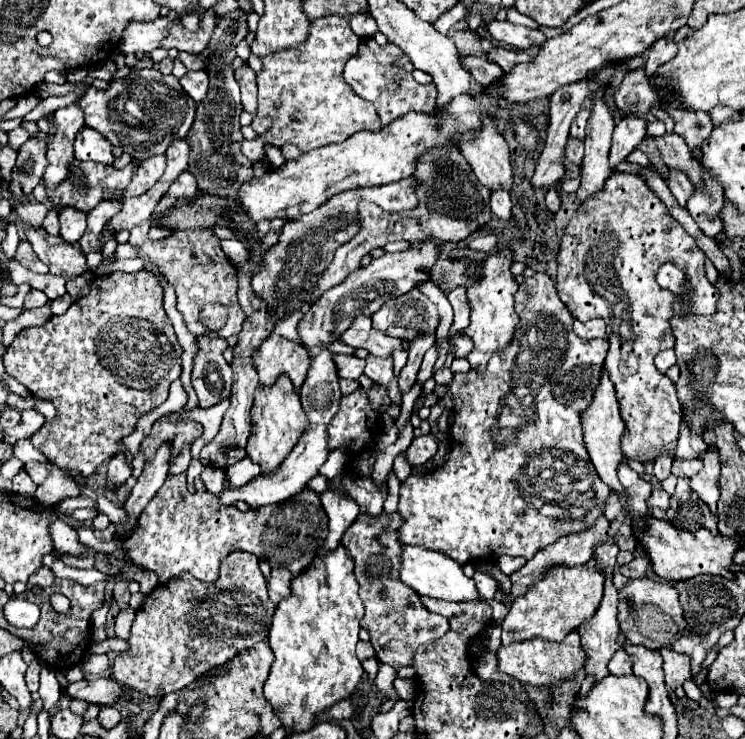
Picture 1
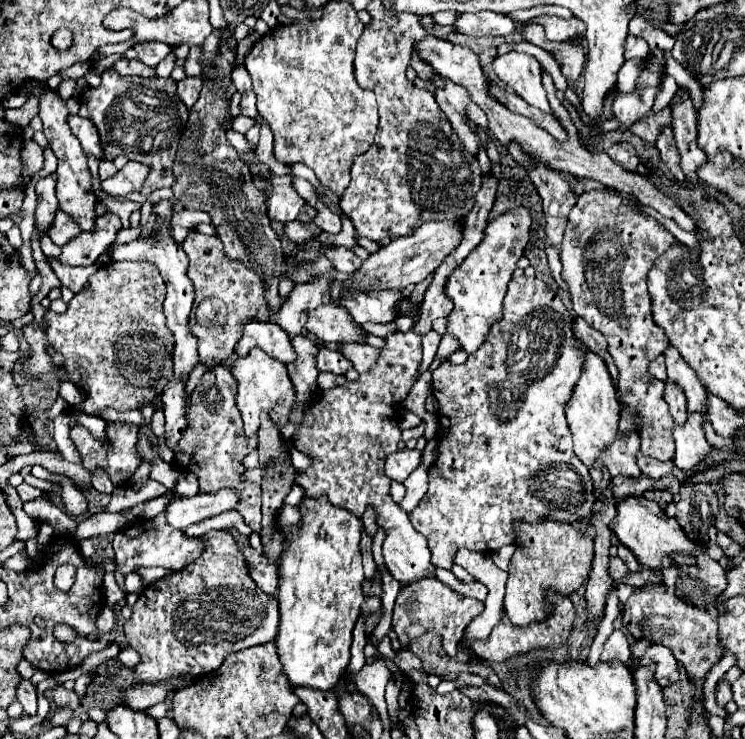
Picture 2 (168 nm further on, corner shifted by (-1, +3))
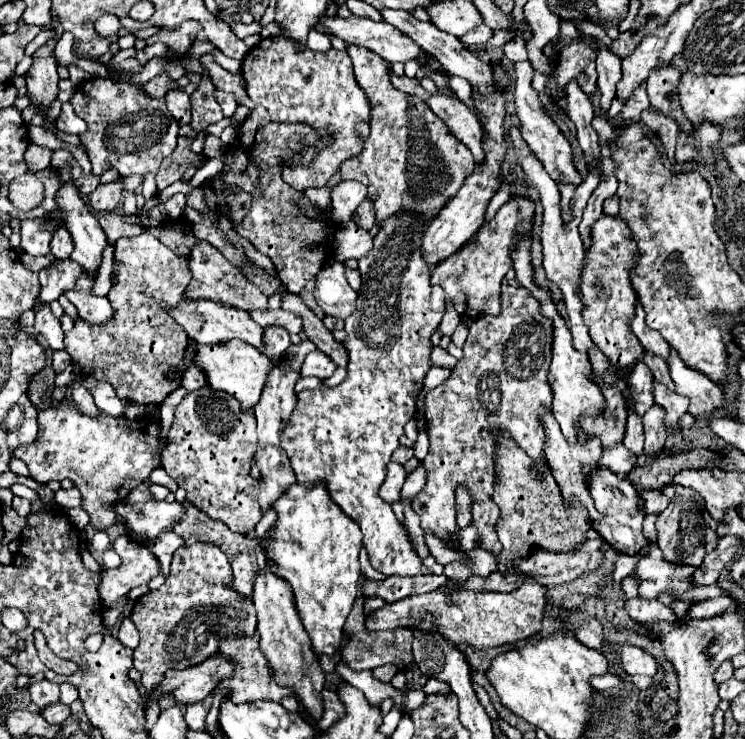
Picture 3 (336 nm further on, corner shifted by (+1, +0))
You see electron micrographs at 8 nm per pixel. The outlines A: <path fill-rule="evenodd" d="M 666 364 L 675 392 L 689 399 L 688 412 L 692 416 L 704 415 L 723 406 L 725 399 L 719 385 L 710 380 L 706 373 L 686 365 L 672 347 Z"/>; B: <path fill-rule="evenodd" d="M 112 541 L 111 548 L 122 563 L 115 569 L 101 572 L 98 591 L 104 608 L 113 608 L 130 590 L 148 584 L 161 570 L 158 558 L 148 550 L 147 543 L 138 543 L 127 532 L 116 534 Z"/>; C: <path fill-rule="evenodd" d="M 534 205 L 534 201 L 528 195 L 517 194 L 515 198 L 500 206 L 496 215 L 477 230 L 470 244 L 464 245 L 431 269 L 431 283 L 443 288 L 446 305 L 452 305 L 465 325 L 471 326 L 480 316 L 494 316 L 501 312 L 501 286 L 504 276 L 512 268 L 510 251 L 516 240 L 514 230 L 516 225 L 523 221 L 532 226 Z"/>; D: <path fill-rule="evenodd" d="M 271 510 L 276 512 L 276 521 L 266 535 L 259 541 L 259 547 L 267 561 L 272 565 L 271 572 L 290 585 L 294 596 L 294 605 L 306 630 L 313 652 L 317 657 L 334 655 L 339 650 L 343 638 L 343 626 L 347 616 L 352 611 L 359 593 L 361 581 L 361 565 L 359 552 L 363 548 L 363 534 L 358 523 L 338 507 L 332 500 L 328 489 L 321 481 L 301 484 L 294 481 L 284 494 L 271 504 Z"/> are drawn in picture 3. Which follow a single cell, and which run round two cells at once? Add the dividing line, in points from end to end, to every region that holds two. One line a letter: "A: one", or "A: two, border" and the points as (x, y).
A: one
B: one
C: one
D: one

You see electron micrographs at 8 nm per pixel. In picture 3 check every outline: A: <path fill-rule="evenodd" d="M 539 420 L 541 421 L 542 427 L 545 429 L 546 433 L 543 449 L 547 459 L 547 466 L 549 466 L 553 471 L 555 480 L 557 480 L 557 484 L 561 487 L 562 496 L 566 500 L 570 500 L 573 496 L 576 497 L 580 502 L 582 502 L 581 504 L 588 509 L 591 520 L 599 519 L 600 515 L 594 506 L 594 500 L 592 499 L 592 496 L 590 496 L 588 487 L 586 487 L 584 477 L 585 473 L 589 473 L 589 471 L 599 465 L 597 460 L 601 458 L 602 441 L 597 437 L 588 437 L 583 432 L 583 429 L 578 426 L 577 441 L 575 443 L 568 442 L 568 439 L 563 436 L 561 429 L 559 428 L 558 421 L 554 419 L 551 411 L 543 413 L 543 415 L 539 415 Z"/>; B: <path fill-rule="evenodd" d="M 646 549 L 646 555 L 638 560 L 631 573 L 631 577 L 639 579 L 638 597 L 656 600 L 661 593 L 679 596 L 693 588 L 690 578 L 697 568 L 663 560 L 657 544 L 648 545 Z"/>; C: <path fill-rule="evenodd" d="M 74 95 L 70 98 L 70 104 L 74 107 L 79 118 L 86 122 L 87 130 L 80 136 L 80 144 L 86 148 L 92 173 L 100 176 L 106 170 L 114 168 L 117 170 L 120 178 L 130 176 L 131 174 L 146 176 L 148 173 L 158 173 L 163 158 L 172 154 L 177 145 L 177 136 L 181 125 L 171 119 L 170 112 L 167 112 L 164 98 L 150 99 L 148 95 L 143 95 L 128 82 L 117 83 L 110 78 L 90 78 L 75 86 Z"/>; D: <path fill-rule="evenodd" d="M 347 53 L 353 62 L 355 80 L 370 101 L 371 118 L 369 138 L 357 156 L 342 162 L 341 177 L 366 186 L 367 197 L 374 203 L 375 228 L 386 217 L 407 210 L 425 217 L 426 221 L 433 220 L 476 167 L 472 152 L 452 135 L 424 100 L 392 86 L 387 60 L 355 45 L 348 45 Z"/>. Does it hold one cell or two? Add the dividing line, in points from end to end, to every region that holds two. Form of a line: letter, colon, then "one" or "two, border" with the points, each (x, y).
A: one
B: one
C: one
D: one

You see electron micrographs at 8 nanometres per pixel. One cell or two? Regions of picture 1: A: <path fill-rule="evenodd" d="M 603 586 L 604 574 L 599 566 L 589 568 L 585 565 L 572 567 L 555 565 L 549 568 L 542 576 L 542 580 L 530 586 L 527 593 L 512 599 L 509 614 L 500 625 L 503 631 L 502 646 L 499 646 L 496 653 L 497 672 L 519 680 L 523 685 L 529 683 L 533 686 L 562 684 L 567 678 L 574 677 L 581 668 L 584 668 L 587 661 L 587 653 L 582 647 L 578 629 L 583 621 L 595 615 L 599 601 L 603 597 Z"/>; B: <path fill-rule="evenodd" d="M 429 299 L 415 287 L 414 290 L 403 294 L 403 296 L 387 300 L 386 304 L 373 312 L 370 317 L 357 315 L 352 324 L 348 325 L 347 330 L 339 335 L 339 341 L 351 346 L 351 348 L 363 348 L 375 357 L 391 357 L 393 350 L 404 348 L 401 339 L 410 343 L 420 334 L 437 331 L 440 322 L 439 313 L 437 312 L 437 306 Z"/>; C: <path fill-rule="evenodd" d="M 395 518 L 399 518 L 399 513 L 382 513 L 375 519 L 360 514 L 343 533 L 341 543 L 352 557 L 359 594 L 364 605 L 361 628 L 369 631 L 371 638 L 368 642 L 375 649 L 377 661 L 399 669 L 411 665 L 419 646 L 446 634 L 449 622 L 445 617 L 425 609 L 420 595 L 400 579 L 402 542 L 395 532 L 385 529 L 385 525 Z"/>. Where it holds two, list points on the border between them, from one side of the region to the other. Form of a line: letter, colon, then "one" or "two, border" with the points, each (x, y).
A: two, border (577, 630), (572, 630), (559, 640), (548, 640), (536, 636), (502, 645)
B: two, border (370, 316), (371, 324), (375, 328), (400, 339)
C: one

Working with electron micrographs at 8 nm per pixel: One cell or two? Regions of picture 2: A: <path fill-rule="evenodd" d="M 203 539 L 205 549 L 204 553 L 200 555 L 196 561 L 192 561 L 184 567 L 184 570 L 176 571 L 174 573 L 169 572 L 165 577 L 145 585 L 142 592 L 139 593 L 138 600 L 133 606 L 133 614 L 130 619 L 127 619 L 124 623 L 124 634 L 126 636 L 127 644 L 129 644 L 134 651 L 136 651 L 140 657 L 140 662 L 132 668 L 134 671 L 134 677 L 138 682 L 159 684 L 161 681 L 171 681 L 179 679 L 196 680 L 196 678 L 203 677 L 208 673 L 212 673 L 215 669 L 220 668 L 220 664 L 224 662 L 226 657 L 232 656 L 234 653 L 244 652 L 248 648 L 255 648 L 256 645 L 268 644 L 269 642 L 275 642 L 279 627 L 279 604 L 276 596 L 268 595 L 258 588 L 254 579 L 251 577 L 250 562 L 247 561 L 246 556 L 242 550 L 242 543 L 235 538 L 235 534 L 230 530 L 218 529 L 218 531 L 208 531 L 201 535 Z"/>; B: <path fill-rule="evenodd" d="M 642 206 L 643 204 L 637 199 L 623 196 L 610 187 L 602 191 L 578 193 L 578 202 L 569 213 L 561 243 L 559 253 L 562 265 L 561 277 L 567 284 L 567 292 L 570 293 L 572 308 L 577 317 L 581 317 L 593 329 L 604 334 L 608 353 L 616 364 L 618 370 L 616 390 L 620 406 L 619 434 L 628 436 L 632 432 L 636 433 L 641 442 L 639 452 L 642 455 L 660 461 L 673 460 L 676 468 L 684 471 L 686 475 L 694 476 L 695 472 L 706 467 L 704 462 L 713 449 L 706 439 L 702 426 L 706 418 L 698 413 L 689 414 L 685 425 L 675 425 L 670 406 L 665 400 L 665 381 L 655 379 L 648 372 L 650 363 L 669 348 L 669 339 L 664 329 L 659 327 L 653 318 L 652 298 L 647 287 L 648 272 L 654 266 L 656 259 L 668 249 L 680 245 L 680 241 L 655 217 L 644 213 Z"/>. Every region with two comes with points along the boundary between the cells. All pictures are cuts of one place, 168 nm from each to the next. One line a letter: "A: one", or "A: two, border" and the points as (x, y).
A: one
B: two, border (675, 425), (672, 428), (672, 438), (675, 444), (673, 459)

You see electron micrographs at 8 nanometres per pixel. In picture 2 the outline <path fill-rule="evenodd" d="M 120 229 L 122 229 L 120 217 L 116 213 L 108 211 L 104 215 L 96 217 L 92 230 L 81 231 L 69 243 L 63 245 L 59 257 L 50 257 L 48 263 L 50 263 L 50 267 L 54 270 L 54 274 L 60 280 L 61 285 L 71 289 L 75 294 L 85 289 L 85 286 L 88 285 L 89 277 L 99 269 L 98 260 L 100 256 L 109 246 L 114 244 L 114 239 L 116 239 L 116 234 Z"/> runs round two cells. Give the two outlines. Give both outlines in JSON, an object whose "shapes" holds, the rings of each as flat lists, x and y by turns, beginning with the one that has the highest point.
{"shapes":[[[108,211,104,215,99,215,96,217,95,222,93,222,92,230,81,231,69,243,61,247,62,252,58,259,66,266,87,266,98,263,100,256,103,255,109,246,114,244,114,239,116,239,116,234,120,229,122,229,122,223,116,213]],[[50,257,48,263,50,263,50,267,54,270,54,274,60,280,61,285,71,289,75,294,85,289,89,277,99,269,98,263,87,266,66,266,60,262,58,257]]]}

